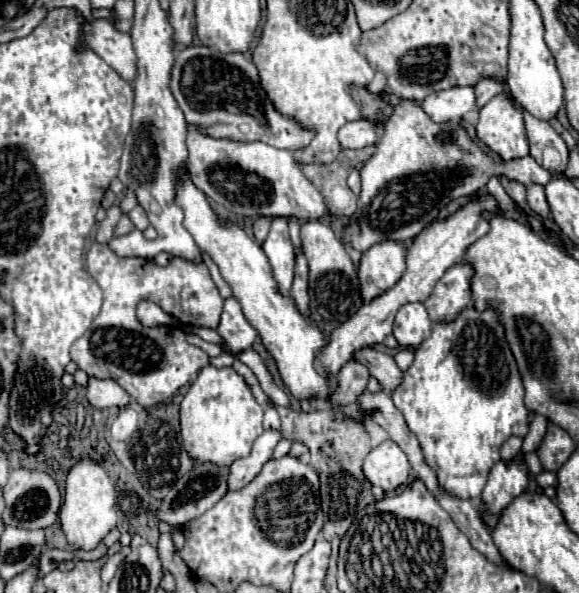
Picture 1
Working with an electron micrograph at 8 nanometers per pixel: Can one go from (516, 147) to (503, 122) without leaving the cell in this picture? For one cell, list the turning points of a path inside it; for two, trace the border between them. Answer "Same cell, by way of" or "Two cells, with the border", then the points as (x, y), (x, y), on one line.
Same cell, by way of (508, 137)

